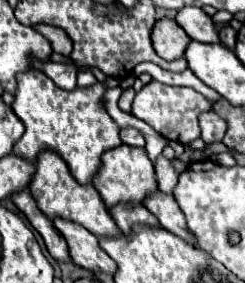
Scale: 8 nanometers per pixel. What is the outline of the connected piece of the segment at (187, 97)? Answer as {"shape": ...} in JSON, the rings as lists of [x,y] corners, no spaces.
{"shape":[[[150,81],[148,85],[144,85],[132,103],[132,113],[146,121],[148,125],[152,125],[160,135],[164,135],[170,141],[178,141],[178,143],[190,143],[194,139],[200,137],[200,127],[198,127],[198,115],[204,111],[210,111],[212,103],[200,95],[198,91],[190,89],[190,87],[172,87],[172,85],[164,85],[160,81]]]}

